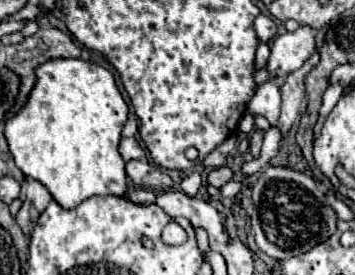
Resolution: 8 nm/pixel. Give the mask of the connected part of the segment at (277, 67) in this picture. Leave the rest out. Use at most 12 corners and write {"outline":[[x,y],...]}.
{"outline":[[300,26],[270,44],[272,78],[298,70],[316,50],[312,28]]}

